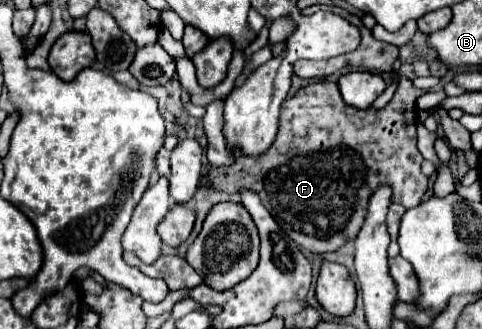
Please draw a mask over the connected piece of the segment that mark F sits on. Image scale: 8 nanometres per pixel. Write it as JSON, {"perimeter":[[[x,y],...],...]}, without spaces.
{"perimeter":[[[400,78],[398,80],[398,88],[396,88],[396,94],[394,98],[388,102],[388,106],[384,106],[382,110],[374,110],[374,108],[368,108],[368,110],[358,110],[358,108],[352,108],[348,106],[342,96],[340,96],[340,90],[338,90],[338,84],[332,82],[332,80],[318,80],[318,82],[312,82],[304,88],[300,88],[292,98],[284,100],[282,102],[282,110],[280,110],[280,126],[278,126],[278,134],[276,134],[276,140],[272,142],[270,150],[266,150],[264,154],[260,156],[246,156],[246,154],[240,154],[238,150],[238,158],[234,162],[234,166],[230,168],[214,168],[210,172],[210,176],[206,176],[202,180],[202,184],[212,184],[216,190],[224,190],[224,192],[238,192],[240,188],[250,188],[250,190],[256,190],[258,196],[262,198],[262,204],[270,210],[270,214],[274,216],[274,220],[284,228],[284,232],[304,250],[312,252],[312,254],[328,254],[328,252],[336,252],[338,248],[342,248],[346,242],[354,240],[362,222],[364,222],[364,216],[366,216],[366,208],[368,208],[368,198],[370,194],[376,190],[376,186],[380,184],[390,184],[392,186],[392,202],[396,204],[402,204],[406,210],[418,206],[422,202],[422,196],[426,194],[426,176],[420,172],[420,164],[422,164],[422,154],[416,146],[416,98],[422,96],[424,90],[416,90],[412,86],[412,82],[408,78]]]}

